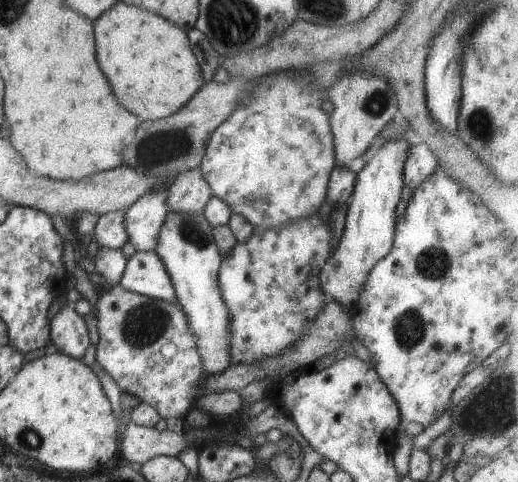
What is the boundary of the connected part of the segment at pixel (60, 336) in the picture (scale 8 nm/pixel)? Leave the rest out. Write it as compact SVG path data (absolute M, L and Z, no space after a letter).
M66 303L49 319L49 343L55 351L63 353L65 356L76 359L82 358L84 350L89 345L88 331L84 318L78 316L72 303Z

